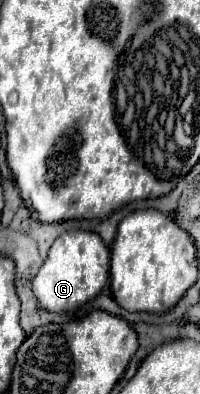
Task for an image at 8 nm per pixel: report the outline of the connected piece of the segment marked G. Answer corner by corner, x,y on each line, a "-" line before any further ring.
72,230
54,240
46,262
38,270
32,290
38,298
40,308
50,312
70,312
80,304
92,300
108,282
110,270
110,250
102,238
94,232

